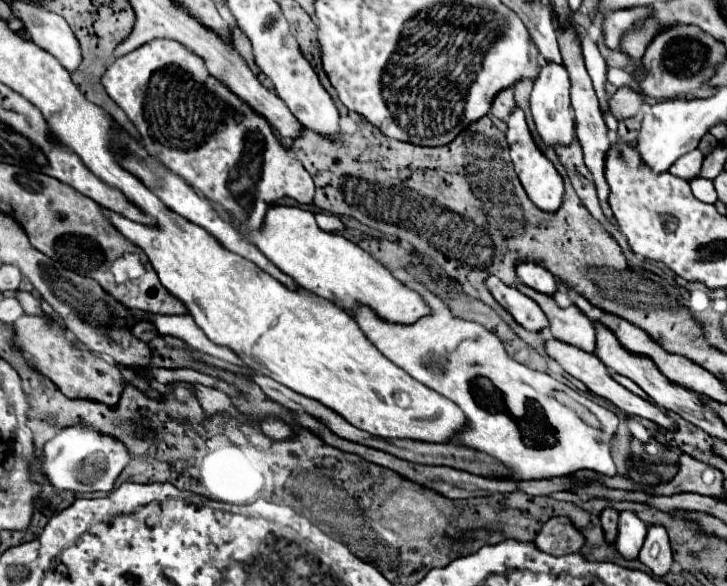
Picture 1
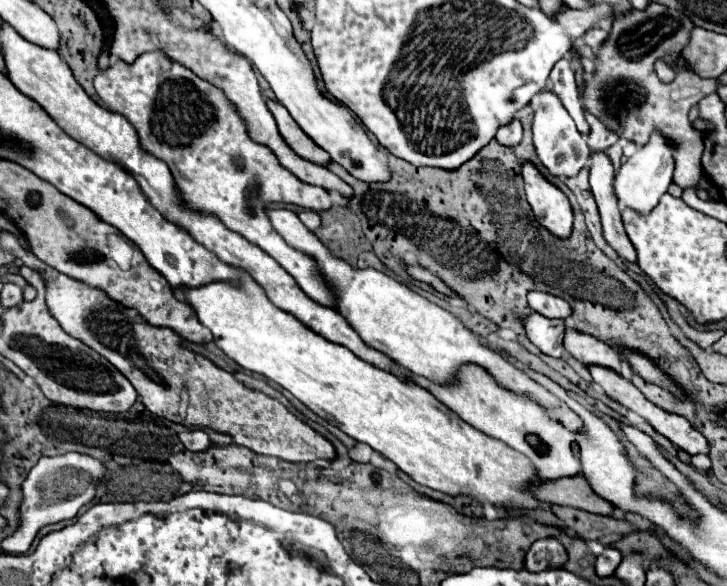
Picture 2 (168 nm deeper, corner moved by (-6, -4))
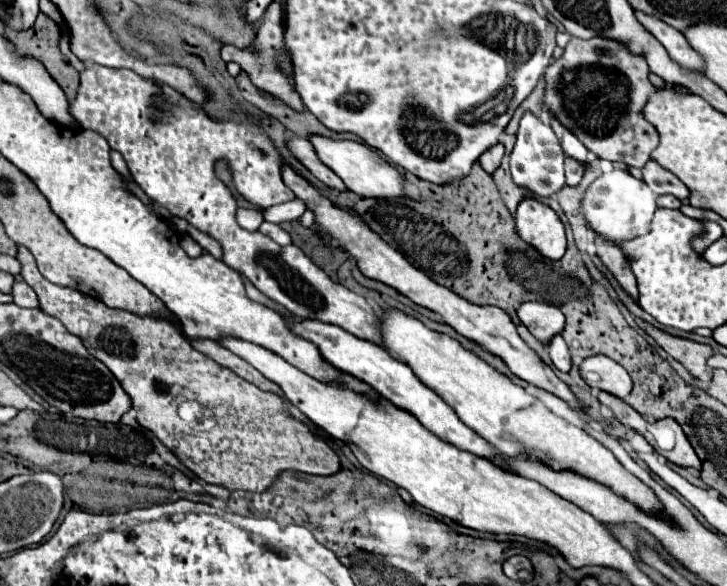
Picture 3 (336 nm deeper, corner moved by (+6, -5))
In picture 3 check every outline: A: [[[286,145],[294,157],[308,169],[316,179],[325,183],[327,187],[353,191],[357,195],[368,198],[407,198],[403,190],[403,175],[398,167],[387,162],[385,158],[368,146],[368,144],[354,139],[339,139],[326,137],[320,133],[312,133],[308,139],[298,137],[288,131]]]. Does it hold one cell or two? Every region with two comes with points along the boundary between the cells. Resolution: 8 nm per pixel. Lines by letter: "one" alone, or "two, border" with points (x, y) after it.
A: two, border (308, 139), (315, 154), (347, 188)

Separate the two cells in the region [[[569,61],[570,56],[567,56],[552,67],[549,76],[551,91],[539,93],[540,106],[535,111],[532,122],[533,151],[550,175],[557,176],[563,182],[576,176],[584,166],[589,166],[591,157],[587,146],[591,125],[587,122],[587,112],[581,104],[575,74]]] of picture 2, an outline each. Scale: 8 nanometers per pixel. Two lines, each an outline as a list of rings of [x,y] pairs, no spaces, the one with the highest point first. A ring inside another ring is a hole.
[[[567,56],[552,67],[549,76],[551,91],[560,98],[565,111],[572,117],[577,132],[580,132],[580,135],[589,135],[591,125],[587,122],[587,112],[581,104],[575,74],[569,66],[569,61],[570,56]]]
[[[544,90],[539,94],[540,106],[535,111],[532,122],[533,151],[550,175],[557,176],[564,182],[565,179],[576,176],[584,166],[589,166],[591,153],[587,146],[587,135],[577,132],[572,117],[554,92]]]

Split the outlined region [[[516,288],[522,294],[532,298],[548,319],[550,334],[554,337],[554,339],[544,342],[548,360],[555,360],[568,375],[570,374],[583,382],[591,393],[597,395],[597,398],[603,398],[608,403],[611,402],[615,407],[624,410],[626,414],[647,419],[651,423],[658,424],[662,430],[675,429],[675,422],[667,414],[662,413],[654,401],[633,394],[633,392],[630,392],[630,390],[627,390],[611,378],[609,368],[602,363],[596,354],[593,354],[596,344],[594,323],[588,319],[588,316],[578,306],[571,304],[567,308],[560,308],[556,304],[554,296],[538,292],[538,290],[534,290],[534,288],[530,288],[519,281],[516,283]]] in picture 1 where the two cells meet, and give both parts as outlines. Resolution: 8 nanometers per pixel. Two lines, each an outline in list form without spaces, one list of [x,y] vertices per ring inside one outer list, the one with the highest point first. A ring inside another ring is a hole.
[[[519,281],[516,283],[516,288],[532,298],[542,309],[554,339],[580,348],[583,352],[594,353],[596,344],[594,323],[578,306],[571,304],[567,308],[560,308],[554,296],[538,292]]]
[[[551,339],[544,342],[544,349],[548,360],[555,360],[567,374],[572,375],[580,382],[583,382],[588,387],[591,393],[597,395],[597,398],[603,398],[604,400],[611,402],[615,407],[624,410],[626,414],[636,415],[656,423],[662,428],[662,430],[675,429],[675,422],[669,418],[667,414],[661,412],[661,410],[655,405],[651,399],[644,399],[633,394],[630,390],[627,390],[618,382],[615,382],[611,378],[611,371],[602,363],[600,358],[596,354],[590,352],[583,352],[580,348],[575,348],[570,344],[561,342],[560,340]]]

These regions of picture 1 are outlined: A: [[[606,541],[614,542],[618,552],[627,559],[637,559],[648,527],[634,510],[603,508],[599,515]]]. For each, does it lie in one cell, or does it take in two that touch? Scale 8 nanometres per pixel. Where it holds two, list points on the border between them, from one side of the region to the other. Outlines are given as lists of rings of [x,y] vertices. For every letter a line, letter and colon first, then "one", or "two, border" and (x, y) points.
A: two, border (619, 511), (617, 526), (615, 541)

